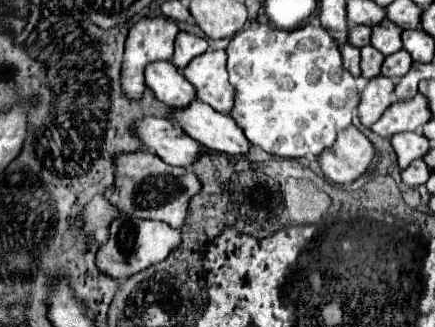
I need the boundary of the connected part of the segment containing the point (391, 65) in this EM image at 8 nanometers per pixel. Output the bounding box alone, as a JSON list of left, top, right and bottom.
[381,50,411,78]

